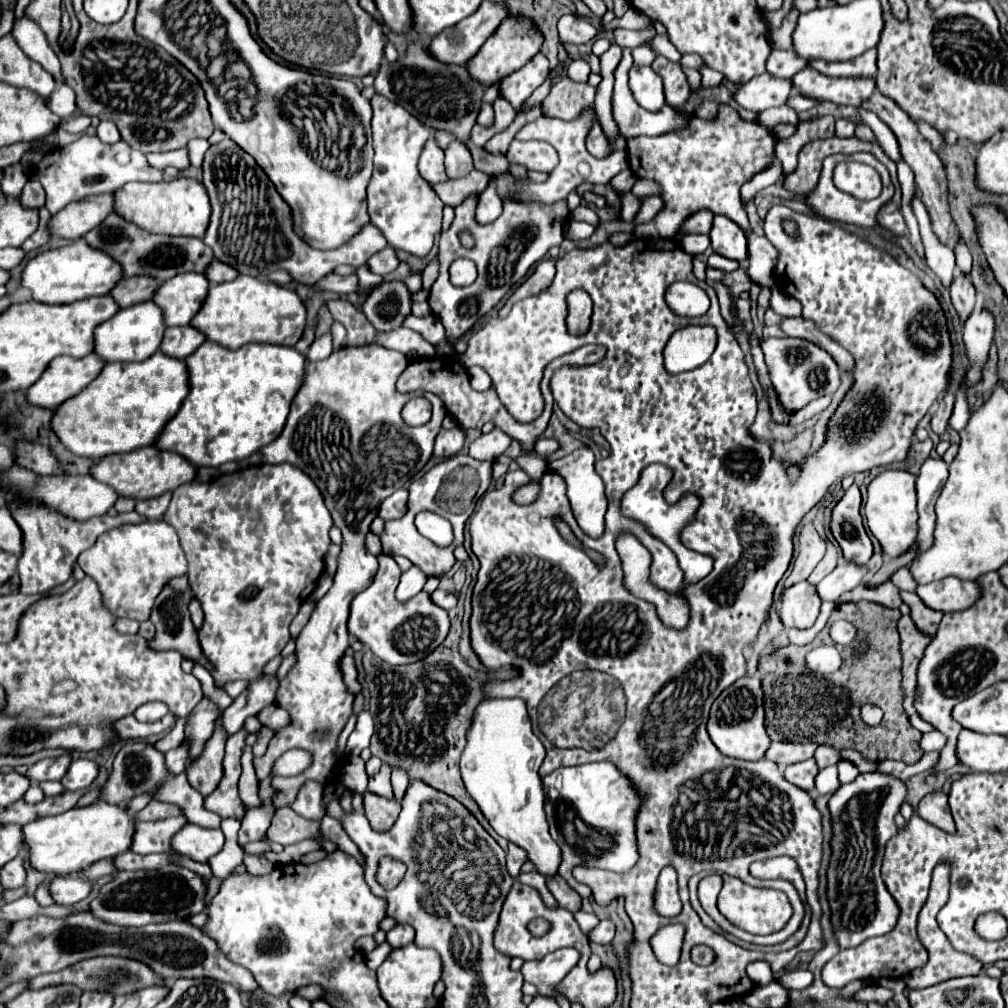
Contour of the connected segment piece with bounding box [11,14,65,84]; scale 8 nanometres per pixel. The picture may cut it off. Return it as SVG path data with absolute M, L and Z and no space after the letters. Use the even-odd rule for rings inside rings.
M23 14L23 18L13 22L13 30L11 30L15 42L19 44L19 48L33 58L35 62L39 62L47 72L51 72L57 78L57 84L65 84L63 76L61 76L61 68L59 68L59 60L55 56L55 52L49 48L43 30Z

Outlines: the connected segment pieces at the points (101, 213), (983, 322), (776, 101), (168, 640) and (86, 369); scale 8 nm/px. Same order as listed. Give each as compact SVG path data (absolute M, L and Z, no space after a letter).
M113 192L89 196L81 202L65 206L61 212L51 216L49 230L53 236L77 240L95 226L99 226L111 212L113 212Z
M985 308L973 310L973 314L965 320L963 340L967 346L967 358L969 358L971 370L967 372L967 376L963 380L963 388L969 388L981 380L981 368L987 362L993 332L995 332L993 314L989 314L989 310L985 310Z
M765 72L743 84L735 92L735 100L747 110L763 112L773 106L783 106L791 96L791 90L793 90L791 80L773 78L773 74Z
M177 576L177 578L171 578L165 586L163 586L163 592L159 594L153 610L151 610L151 622L155 624L157 628L157 634L155 634L155 640L149 642L149 646L153 646L153 650L177 650L181 652L185 658L191 658L195 662L199 662L201 666L205 666L207 670L211 670L211 666L205 662L203 654L201 654L201 646L199 646L199 638L197 638L197 630L189 618L189 602L193 600L193 592L191 592L191 586L187 582L187 576Z
M89 354L85 358L55 358L41 378L27 390L27 398L31 404L55 408L77 396L89 382L93 382L105 364L107 362L97 354Z

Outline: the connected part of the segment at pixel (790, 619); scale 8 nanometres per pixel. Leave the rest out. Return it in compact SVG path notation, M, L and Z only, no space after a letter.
M799 582L785 590L781 622L787 628L811 628L819 616L821 598L813 584Z

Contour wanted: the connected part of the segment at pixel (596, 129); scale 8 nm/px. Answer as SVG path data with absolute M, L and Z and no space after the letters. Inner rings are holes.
M595 118L589 134L587 134L587 150L595 156L595 158L605 158L609 152L607 152L607 138L603 134L603 128L599 124L599 120Z

